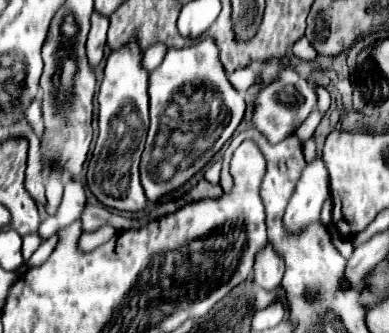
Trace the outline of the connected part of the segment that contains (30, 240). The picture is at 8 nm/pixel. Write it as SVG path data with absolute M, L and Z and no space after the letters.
M34 233L34 235L26 235L22 237L22 257L24 257L24 263L30 259L30 255L38 249L40 245L40 237Z

